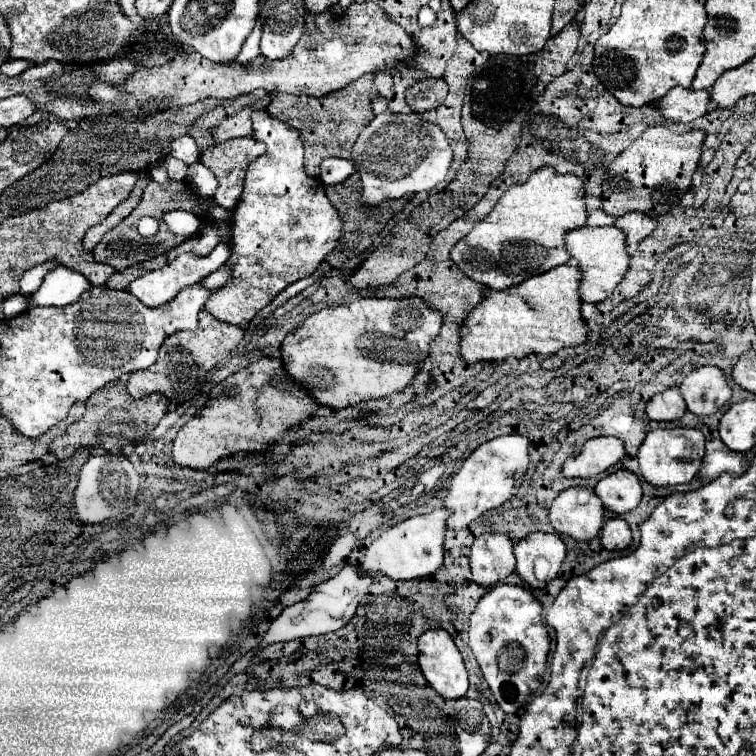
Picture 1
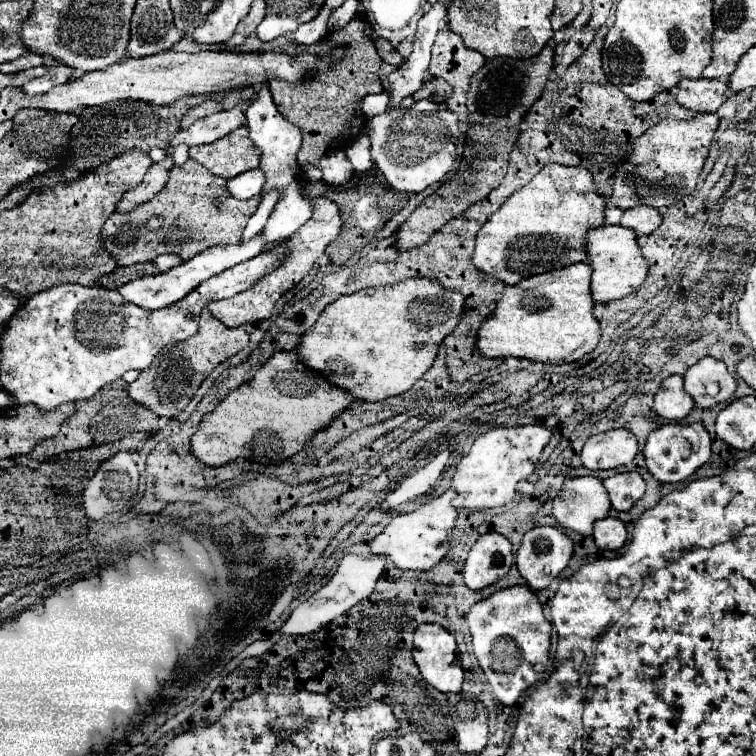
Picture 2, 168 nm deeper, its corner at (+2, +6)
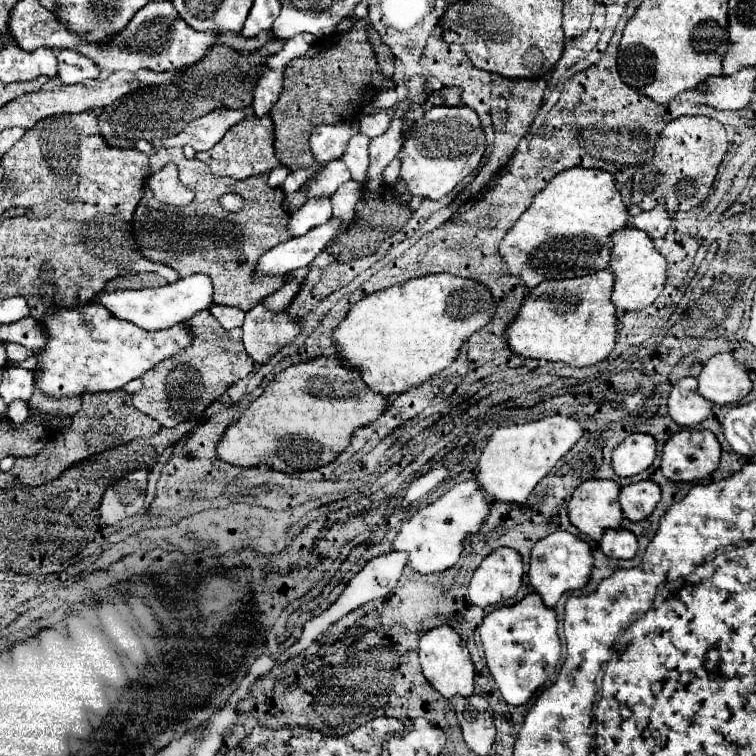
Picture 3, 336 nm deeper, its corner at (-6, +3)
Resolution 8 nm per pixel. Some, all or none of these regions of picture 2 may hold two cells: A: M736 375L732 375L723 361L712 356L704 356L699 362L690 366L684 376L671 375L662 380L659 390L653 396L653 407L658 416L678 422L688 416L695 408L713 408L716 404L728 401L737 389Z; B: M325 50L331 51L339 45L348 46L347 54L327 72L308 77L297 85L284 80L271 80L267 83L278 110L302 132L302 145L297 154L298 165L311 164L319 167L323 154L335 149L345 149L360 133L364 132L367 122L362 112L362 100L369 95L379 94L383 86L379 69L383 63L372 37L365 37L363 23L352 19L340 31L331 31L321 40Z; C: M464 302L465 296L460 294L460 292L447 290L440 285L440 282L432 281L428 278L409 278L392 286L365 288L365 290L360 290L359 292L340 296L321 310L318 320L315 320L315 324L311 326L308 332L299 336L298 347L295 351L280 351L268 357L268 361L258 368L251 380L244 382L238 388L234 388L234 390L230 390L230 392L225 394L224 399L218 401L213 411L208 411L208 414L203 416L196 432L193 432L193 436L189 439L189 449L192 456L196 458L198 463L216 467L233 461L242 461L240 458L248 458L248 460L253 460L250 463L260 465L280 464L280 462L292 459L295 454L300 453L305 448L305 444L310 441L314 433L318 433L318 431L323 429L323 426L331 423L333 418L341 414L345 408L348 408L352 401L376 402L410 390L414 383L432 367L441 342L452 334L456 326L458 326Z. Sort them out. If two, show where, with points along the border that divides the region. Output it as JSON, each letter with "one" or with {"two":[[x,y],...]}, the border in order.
{"A":{"two":[[683,376],[682,387],[695,406]]},"B":"one","C":{"two":[[295,351],[297,357],[308,368],[321,374],[330,383],[346,391],[355,399]]}}

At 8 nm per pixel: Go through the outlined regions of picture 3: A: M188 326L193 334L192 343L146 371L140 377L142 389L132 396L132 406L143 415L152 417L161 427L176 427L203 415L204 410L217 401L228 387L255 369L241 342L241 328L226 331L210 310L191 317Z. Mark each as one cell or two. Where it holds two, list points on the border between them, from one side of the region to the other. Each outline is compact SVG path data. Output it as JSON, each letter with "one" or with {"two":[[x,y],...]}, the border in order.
{"A":"one"}

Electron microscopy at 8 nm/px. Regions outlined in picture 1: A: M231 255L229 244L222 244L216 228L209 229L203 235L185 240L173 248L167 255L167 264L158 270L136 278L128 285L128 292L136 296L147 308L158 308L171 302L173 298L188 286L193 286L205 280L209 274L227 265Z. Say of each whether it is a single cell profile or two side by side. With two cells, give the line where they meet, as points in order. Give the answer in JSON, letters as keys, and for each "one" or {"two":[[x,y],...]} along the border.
{"A":{"two":[[219,243],[205,255],[184,252],[167,263]]}}

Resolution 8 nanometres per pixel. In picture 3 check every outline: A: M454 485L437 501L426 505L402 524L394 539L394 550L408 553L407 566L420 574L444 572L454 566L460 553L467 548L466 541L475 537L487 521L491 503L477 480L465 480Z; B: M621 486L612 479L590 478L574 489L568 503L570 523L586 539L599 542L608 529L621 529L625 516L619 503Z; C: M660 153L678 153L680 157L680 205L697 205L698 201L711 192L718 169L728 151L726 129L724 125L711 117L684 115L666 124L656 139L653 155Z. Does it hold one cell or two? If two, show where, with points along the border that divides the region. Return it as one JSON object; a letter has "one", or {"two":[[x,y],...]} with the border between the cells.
{"A":"one","B":"one","C":"one"}

